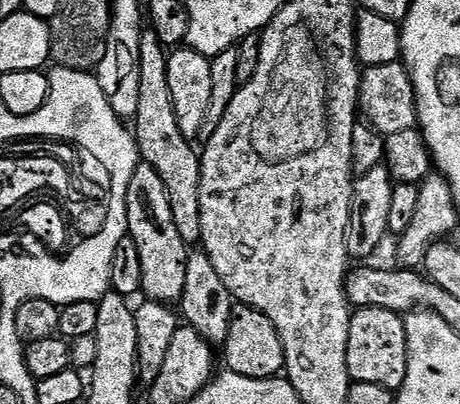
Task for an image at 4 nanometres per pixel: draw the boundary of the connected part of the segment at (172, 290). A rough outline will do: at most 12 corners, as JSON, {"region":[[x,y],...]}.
{"region":[[138,163],[127,186],[128,239],[144,299],[176,305],[190,249],[163,178]]}

